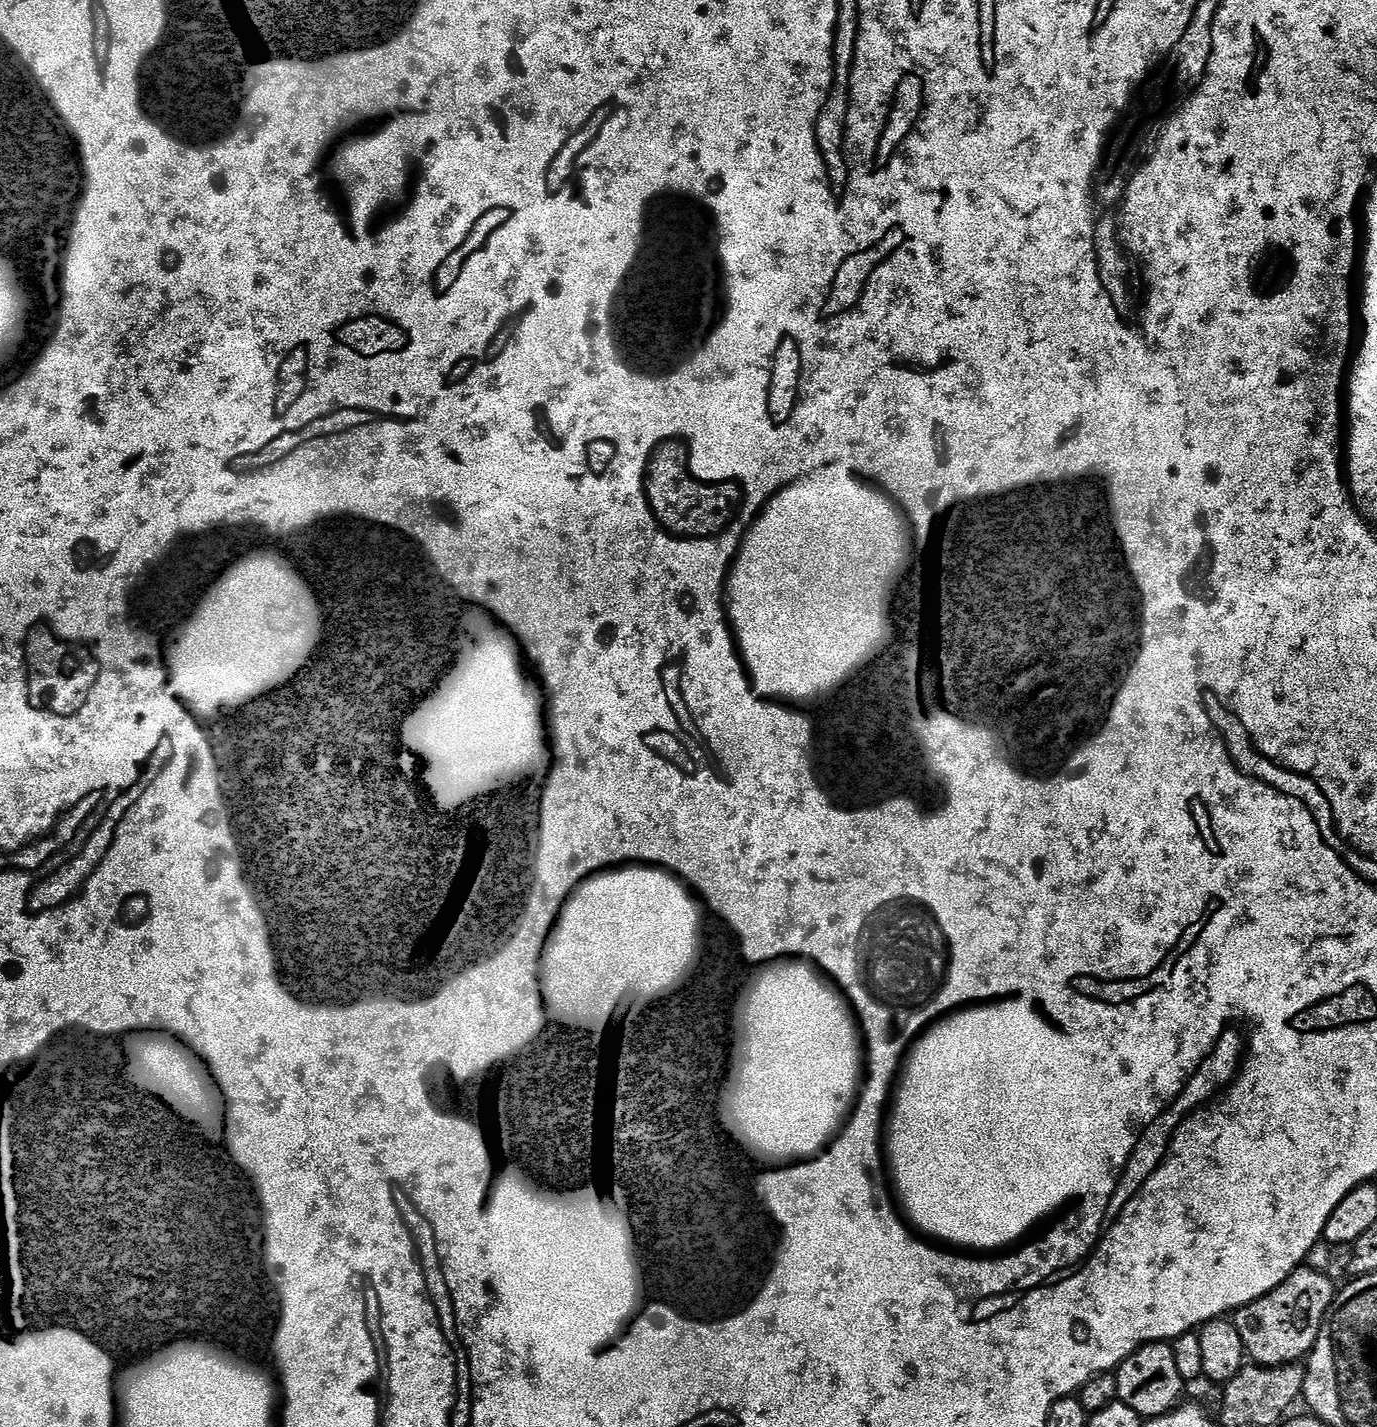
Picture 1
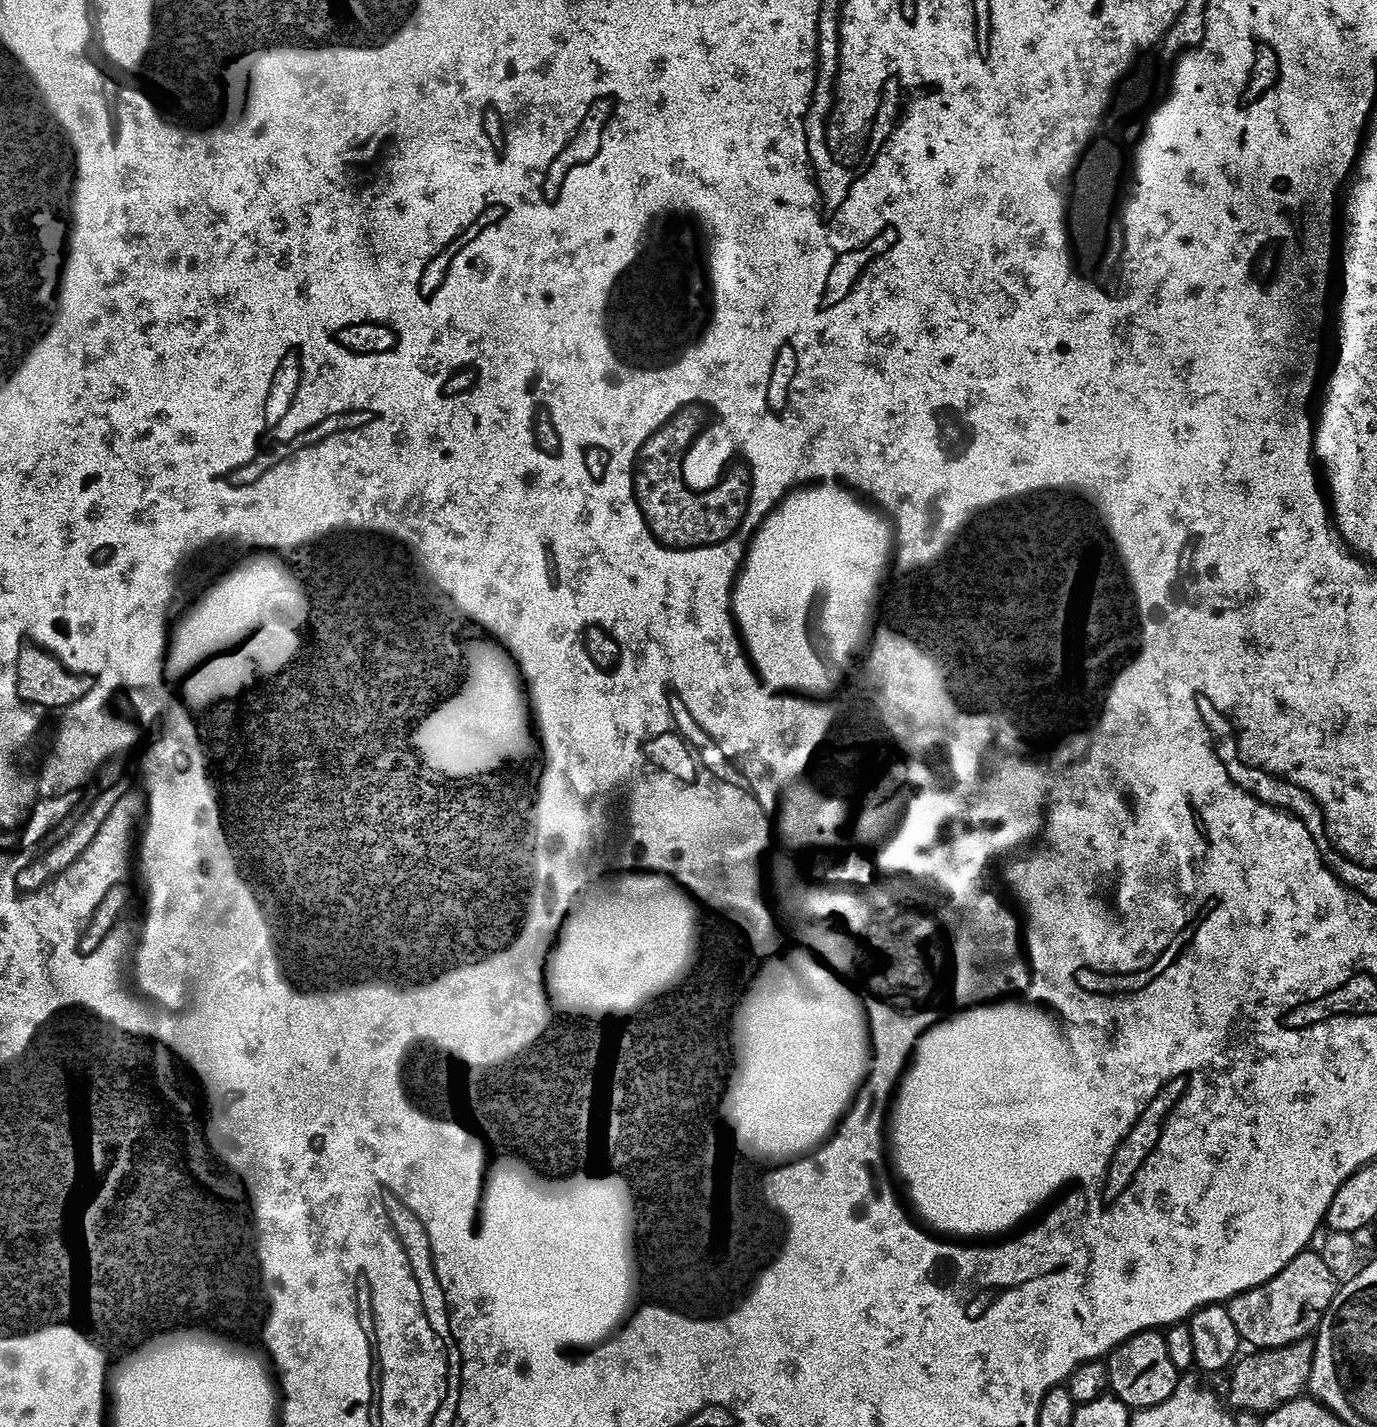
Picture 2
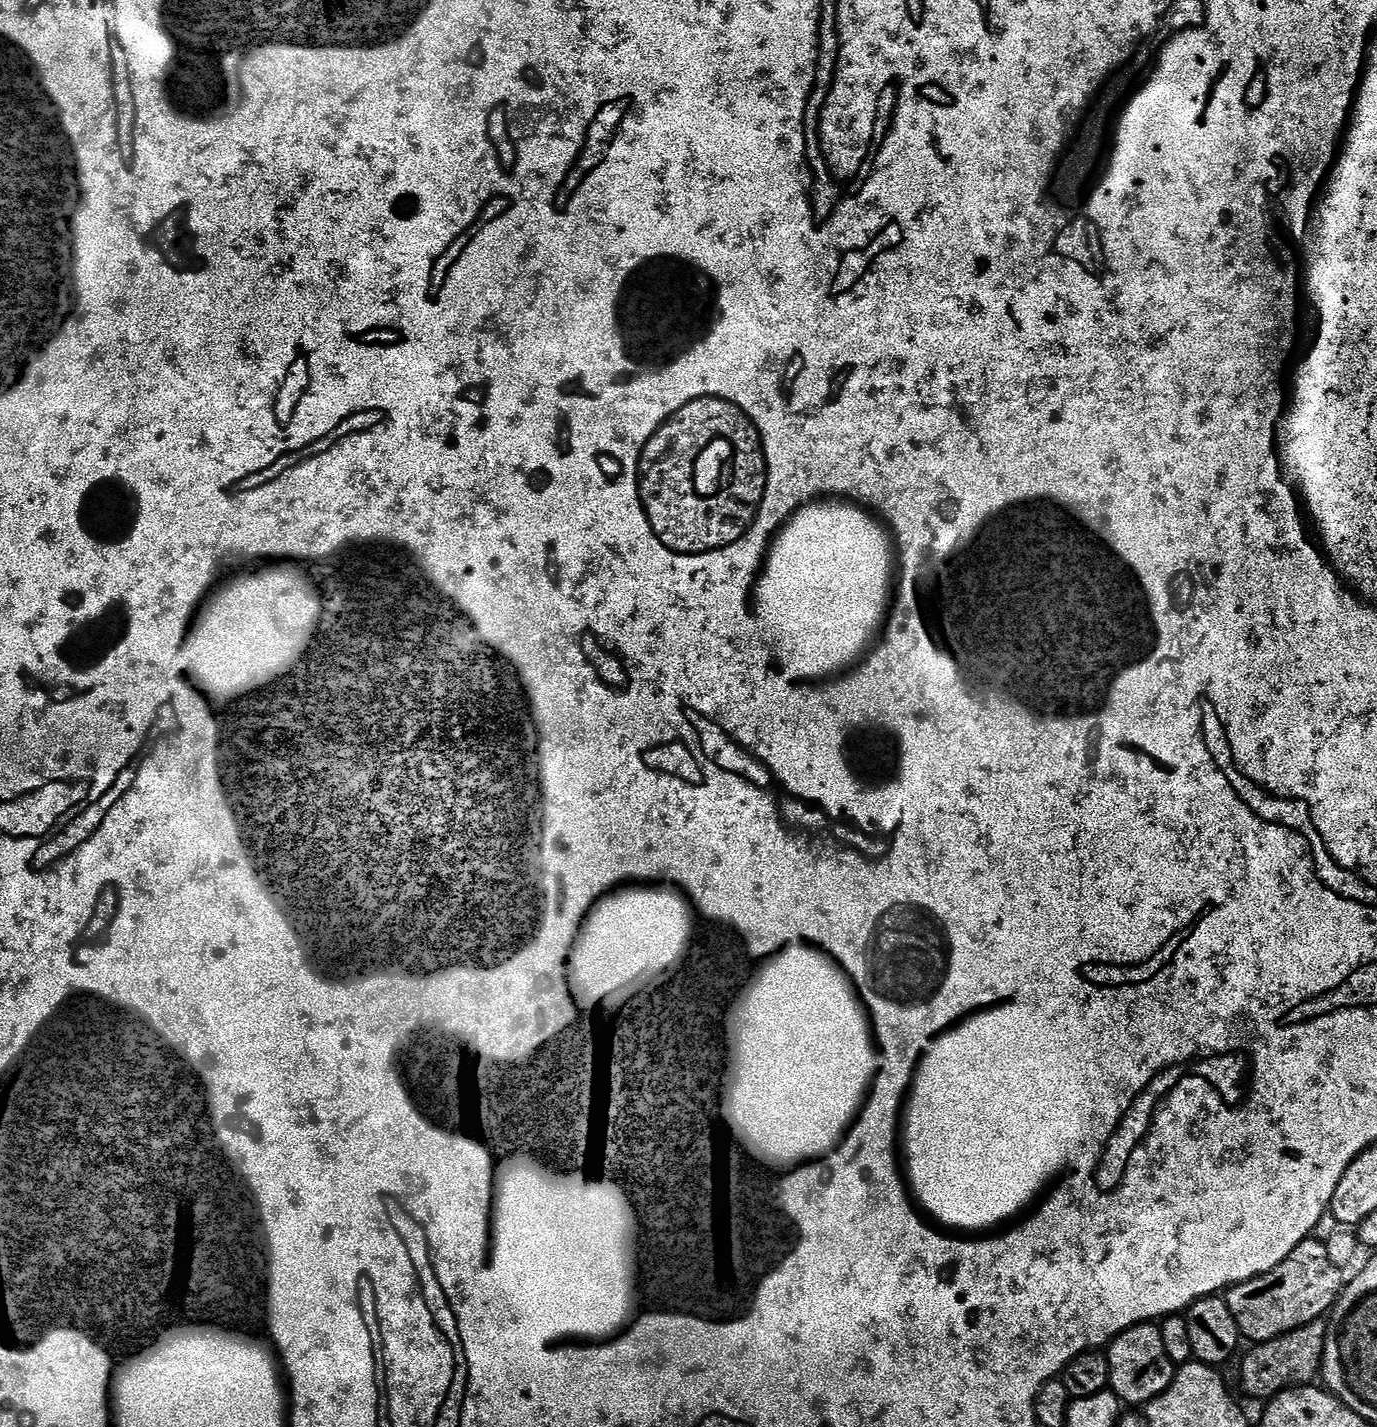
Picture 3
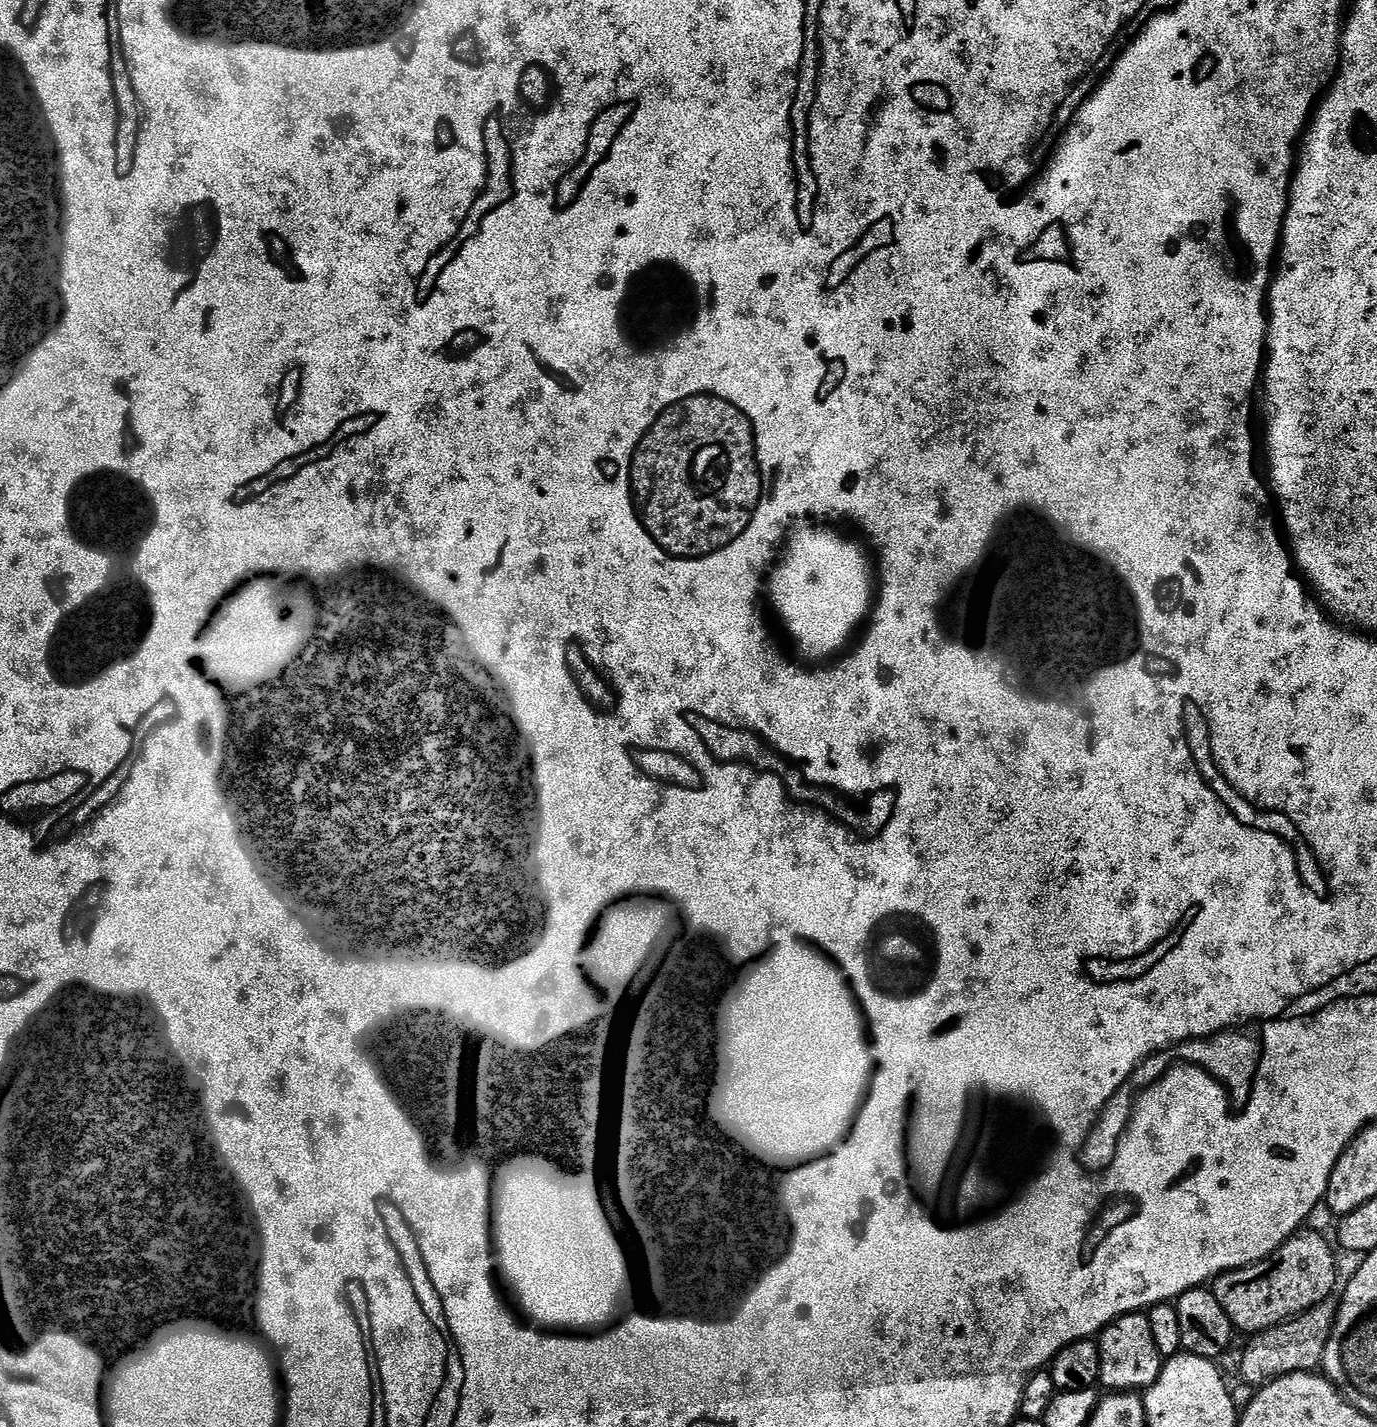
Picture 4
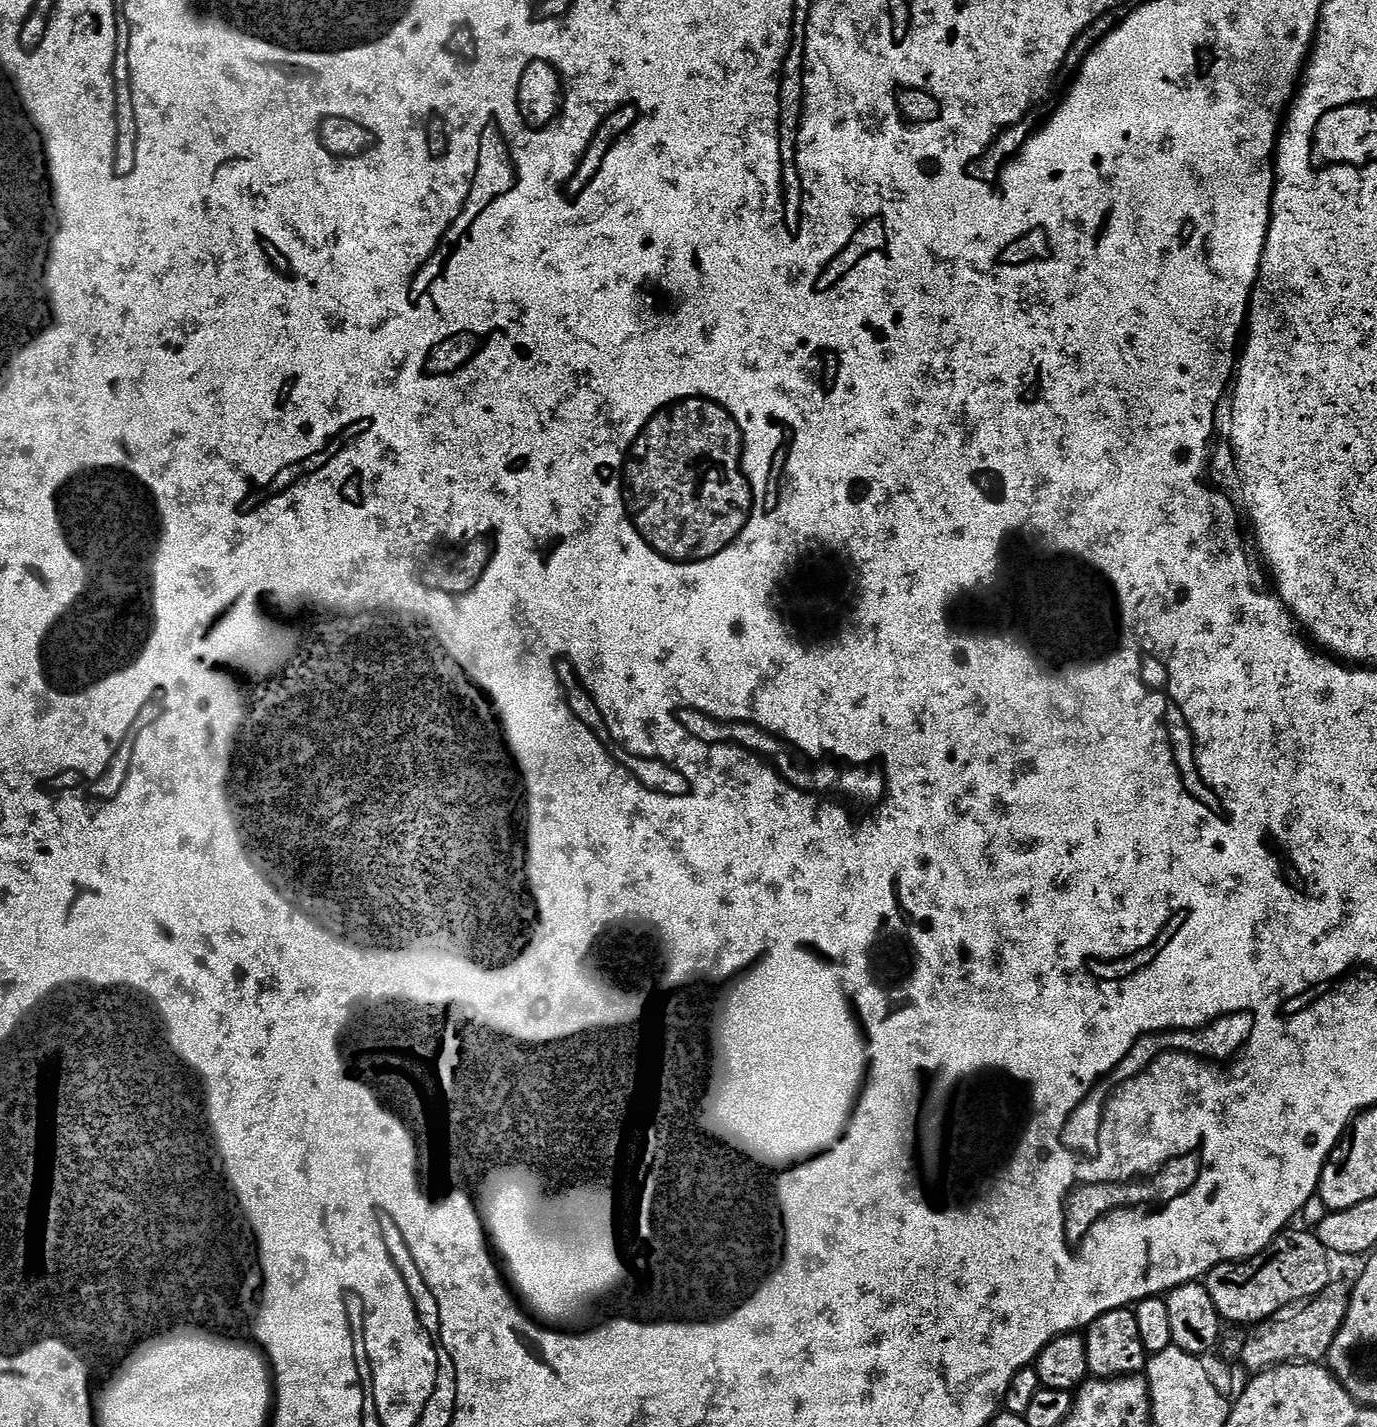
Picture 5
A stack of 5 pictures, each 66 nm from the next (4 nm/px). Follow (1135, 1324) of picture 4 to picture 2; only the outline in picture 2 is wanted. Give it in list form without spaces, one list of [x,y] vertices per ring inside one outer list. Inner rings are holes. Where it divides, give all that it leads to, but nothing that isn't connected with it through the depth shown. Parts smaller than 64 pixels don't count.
[[[1163,1331],[1139,1332],[1128,1339],[1121,1348],[1116,1348],[1106,1360],[1108,1387],[1111,1395],[1117,1396],[1129,1410],[1161,1406],[1179,1386],[1182,1374],[1170,1362],[1168,1342]]]

